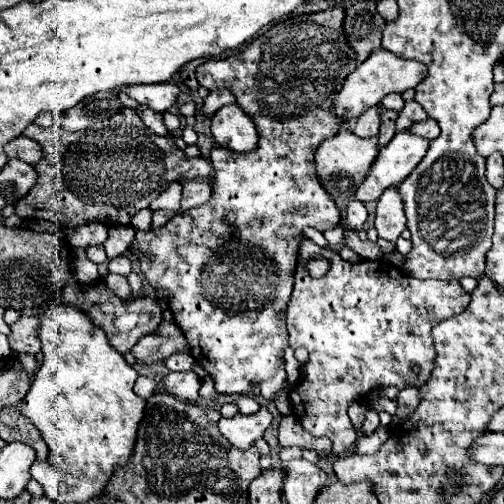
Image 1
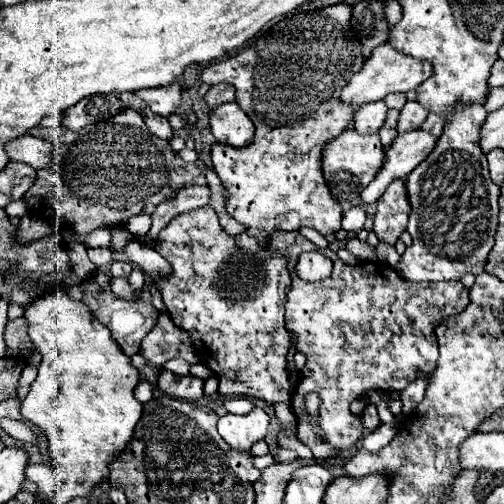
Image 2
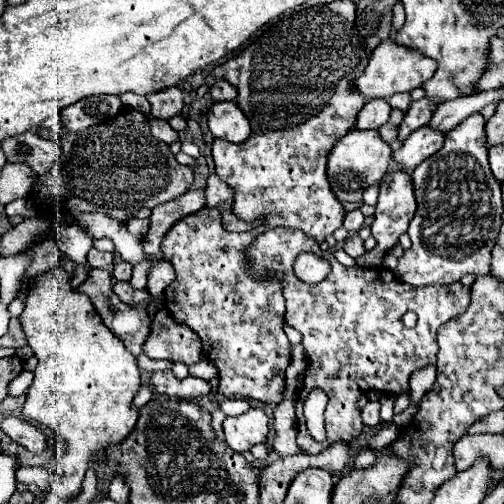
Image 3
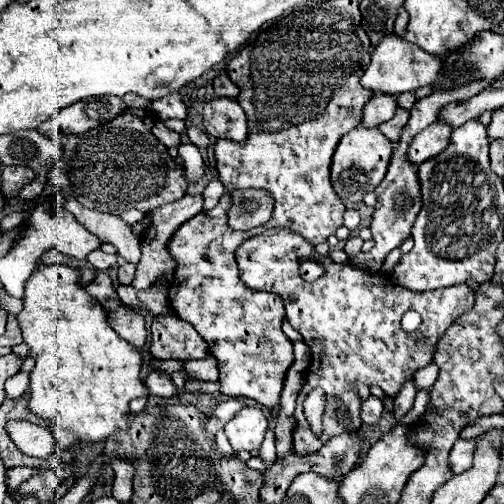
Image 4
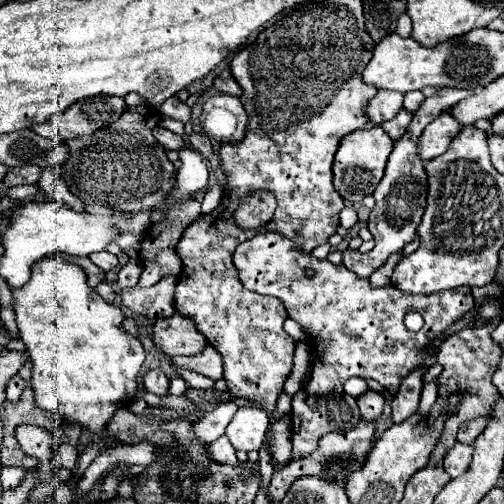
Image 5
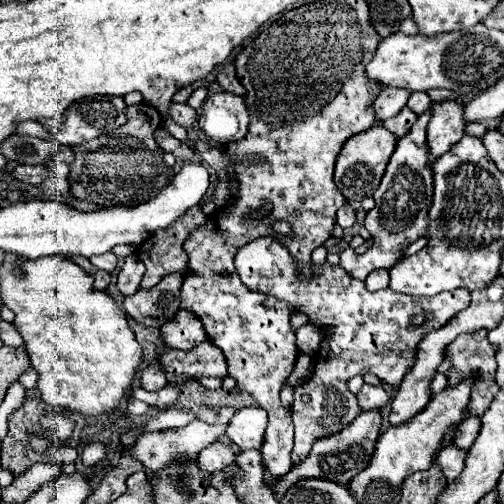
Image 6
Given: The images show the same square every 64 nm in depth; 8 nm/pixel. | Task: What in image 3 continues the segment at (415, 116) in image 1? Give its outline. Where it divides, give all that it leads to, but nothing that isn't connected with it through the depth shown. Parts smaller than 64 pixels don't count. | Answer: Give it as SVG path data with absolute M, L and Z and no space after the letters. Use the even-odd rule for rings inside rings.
M426 98L412 102L410 110L406 112L404 122L400 124L400 132L398 132L398 140L406 140L414 130L422 128L428 124L428 120L432 118L432 112L436 112L436 102L428 102Z

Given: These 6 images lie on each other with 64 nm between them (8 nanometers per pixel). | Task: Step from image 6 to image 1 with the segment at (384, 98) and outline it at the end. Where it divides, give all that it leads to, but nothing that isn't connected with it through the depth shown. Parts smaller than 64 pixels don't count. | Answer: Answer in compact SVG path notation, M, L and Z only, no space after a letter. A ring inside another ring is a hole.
M368 108L368 112L362 112L362 116L358 116L354 134L360 138L370 138L376 136L380 128L380 108Z

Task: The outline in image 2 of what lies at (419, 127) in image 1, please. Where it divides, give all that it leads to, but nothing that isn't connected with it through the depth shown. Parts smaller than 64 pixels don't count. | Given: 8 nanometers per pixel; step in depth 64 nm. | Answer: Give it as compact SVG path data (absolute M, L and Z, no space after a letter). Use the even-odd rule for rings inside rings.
M430 112L428 118L424 120L422 128L434 136L440 136L440 132L444 130L444 124L446 124L446 116L436 116L436 112Z

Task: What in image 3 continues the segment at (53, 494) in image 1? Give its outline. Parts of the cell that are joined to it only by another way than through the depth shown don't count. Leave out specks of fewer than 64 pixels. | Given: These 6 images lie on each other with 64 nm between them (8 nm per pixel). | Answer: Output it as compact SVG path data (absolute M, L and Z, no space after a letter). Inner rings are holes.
M18 468L16 470L16 482L22 484L36 484L40 490L48 488L50 472L46 468Z

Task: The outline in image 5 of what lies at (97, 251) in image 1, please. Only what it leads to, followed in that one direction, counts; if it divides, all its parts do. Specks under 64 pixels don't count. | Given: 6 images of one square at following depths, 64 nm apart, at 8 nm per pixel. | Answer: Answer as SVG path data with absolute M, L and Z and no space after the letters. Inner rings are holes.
M96 252L96 254L90 256L90 260L92 260L98 268L102 268L104 272L110 272L110 270L116 268L116 264L118 264L118 258L116 258L114 254L110 254L110 252Z

